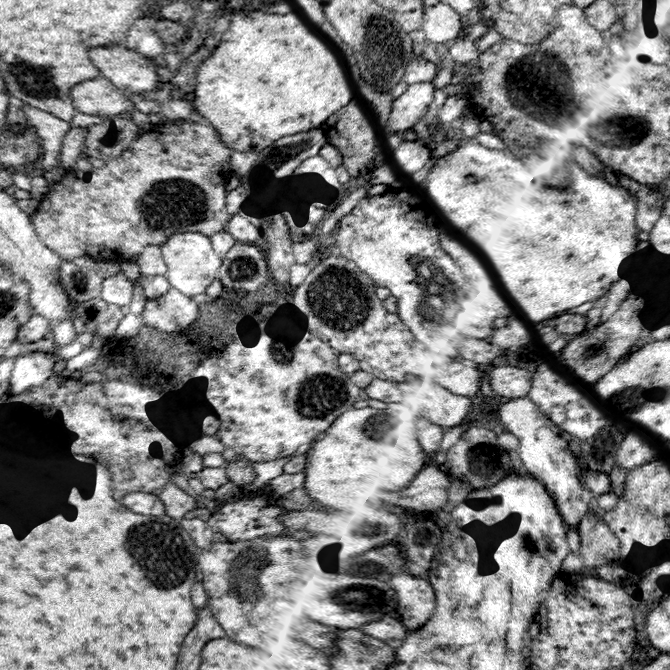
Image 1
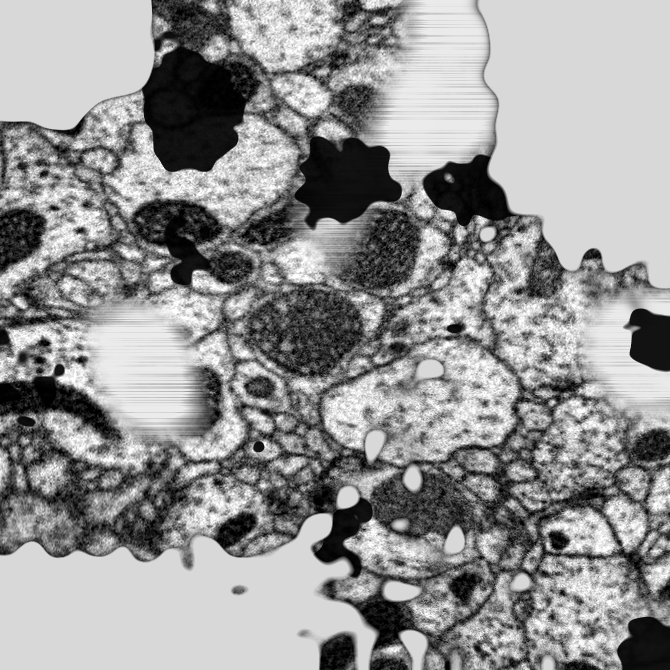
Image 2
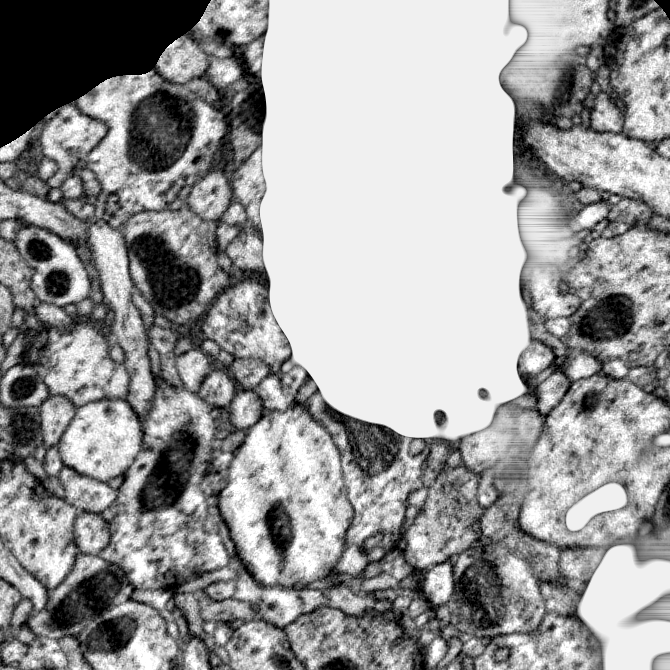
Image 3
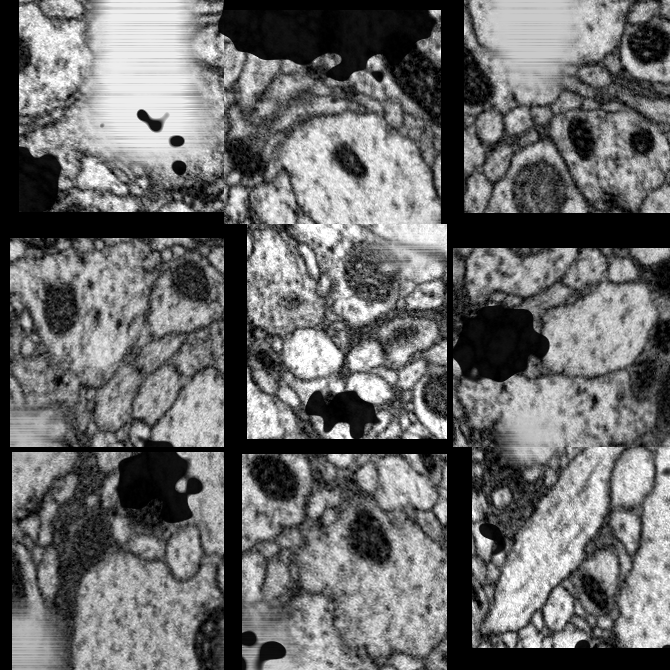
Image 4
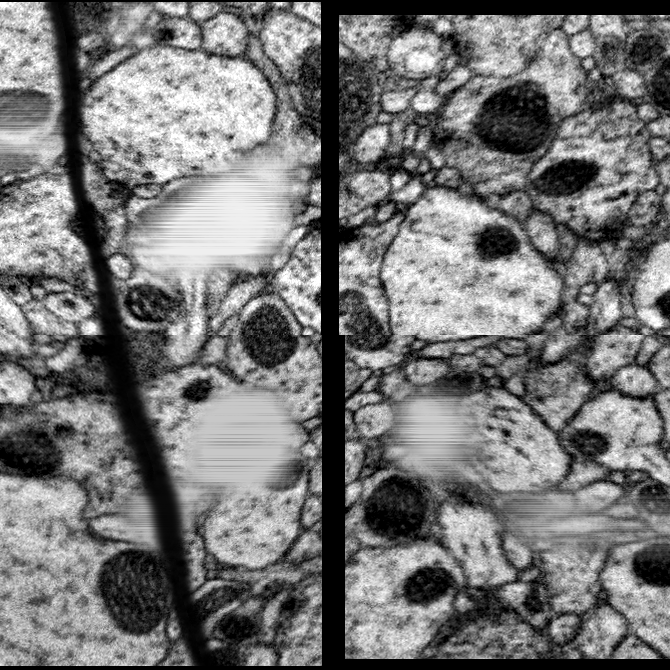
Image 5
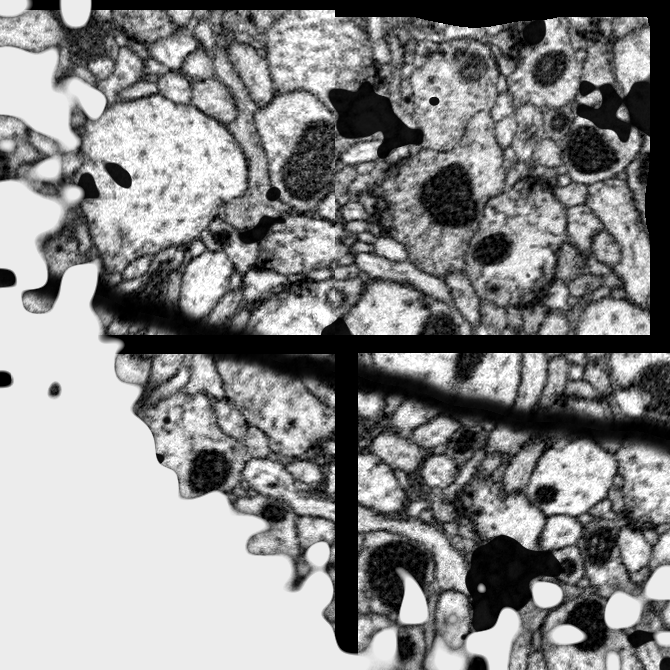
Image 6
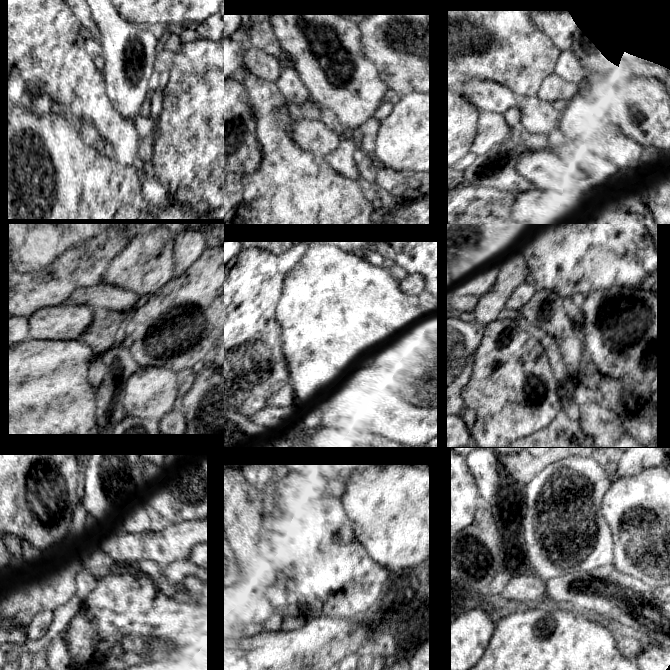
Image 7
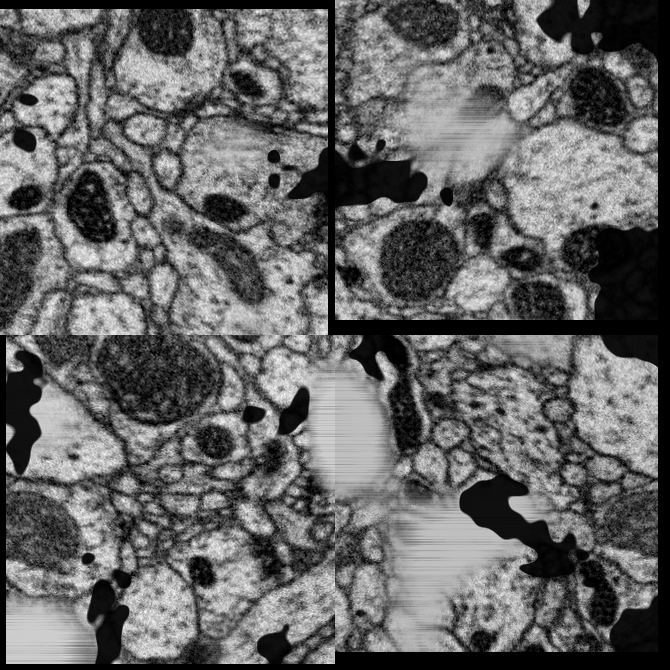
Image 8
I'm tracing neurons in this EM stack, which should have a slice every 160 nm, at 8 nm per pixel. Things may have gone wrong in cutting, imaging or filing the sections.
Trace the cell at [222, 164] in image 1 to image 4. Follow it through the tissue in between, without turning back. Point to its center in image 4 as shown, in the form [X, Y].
[397, 593]

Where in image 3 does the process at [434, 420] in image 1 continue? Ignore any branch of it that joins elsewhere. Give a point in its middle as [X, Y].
[250, 252]

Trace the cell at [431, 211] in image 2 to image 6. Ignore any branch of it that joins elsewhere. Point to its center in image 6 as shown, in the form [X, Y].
[311, 157]

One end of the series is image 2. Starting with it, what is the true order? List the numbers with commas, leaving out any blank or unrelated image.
2, 8, 7, 4, 3, 6, 5, 1

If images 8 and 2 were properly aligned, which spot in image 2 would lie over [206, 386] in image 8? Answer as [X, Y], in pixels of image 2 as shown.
[267, 333]

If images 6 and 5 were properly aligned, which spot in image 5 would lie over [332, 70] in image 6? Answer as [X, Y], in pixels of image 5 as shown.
[352, 21]

